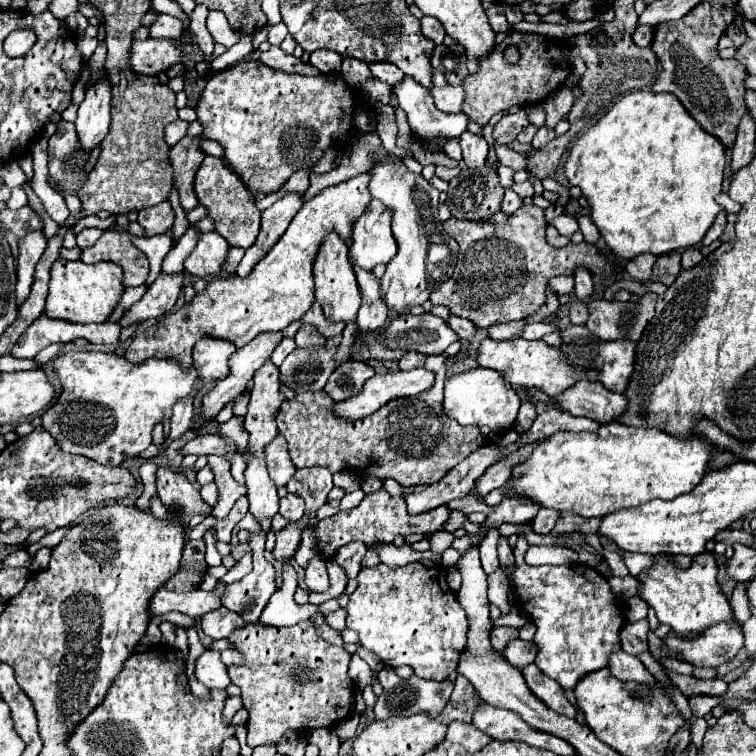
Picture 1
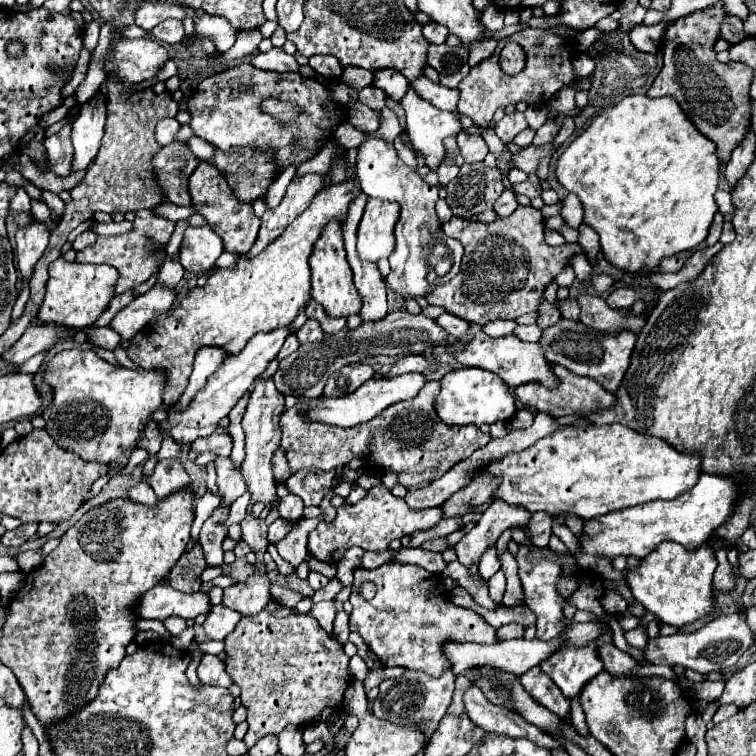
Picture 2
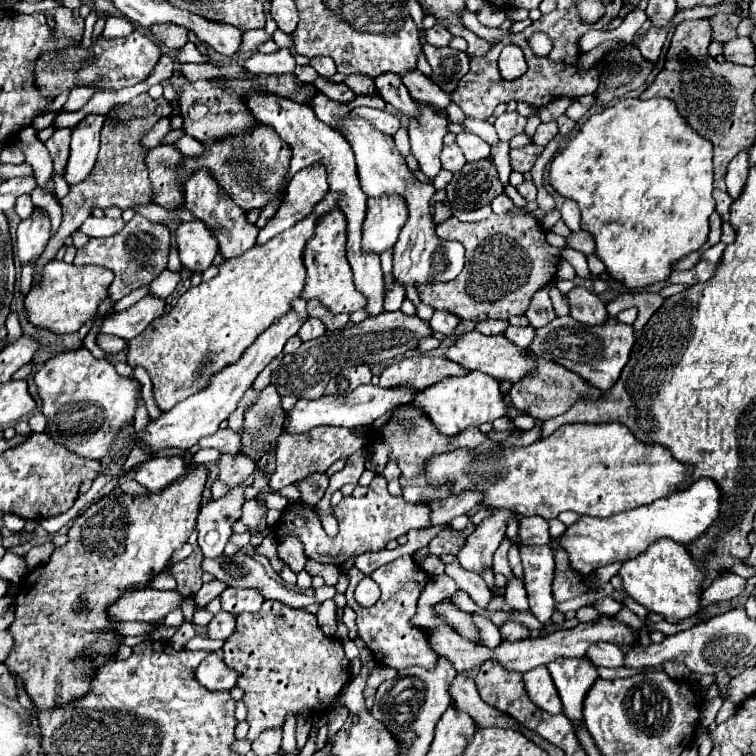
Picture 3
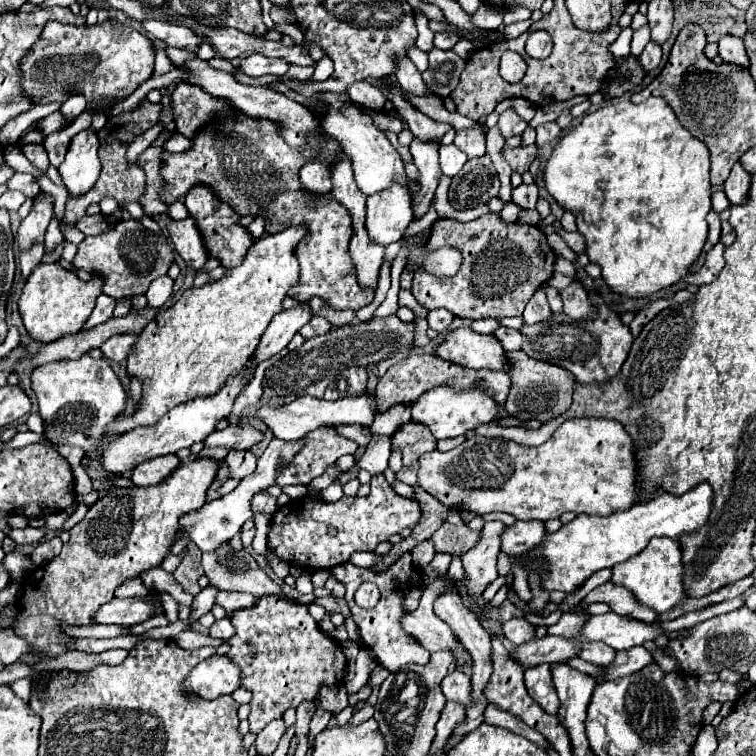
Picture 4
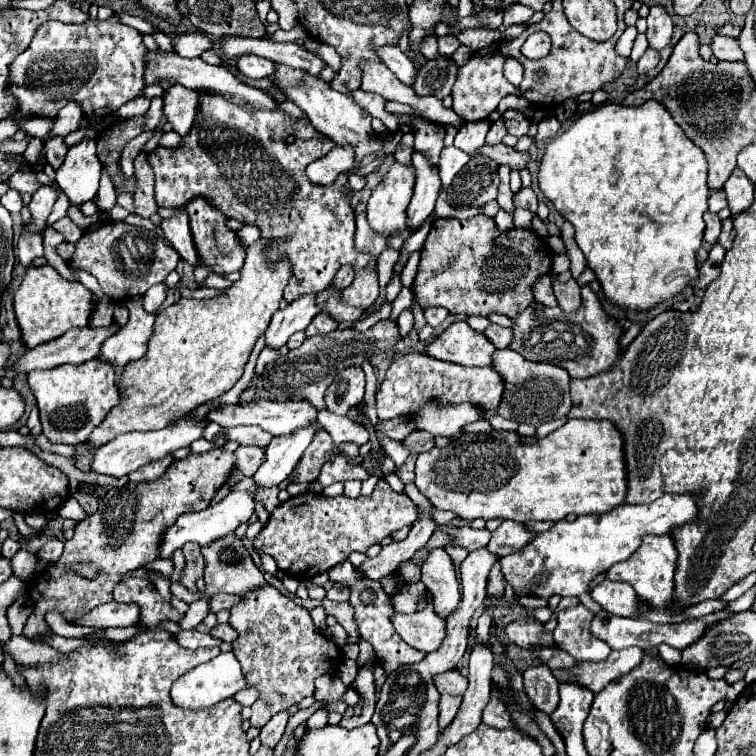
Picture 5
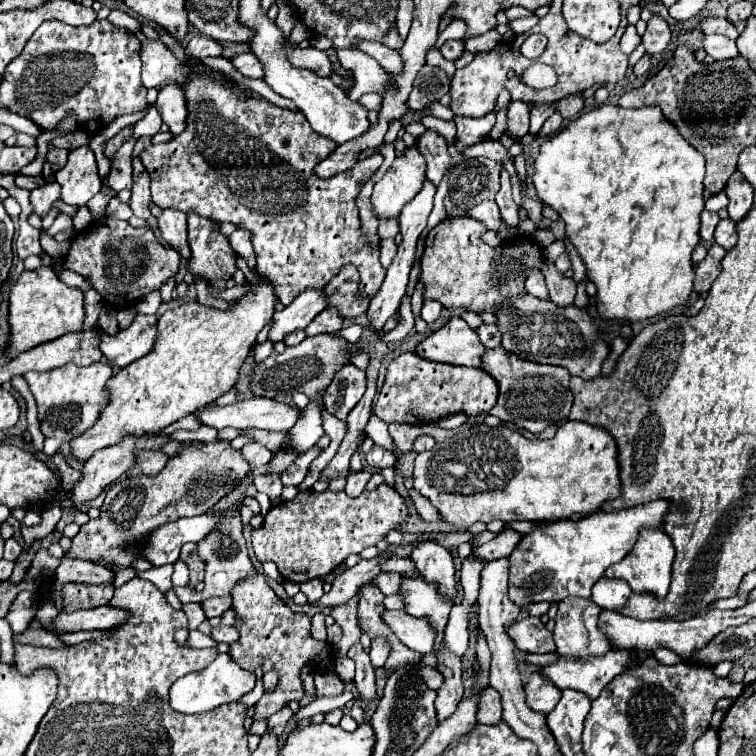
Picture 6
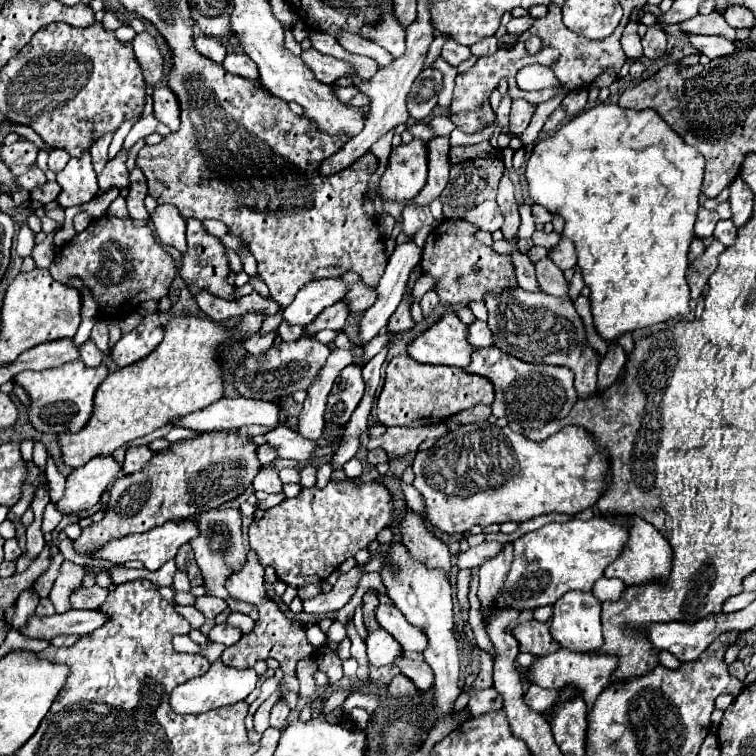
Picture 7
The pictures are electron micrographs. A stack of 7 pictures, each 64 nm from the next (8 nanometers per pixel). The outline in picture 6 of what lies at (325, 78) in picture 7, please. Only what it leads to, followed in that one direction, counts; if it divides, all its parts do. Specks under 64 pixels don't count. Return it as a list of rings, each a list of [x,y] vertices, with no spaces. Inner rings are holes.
[[[286,44],[286,46],[288,46],[288,58],[292,58],[292,62],[296,62],[296,66],[314,70],[322,78],[328,78],[334,72],[334,64],[326,52],[316,50],[312,46],[310,48],[294,48],[290,44]]]

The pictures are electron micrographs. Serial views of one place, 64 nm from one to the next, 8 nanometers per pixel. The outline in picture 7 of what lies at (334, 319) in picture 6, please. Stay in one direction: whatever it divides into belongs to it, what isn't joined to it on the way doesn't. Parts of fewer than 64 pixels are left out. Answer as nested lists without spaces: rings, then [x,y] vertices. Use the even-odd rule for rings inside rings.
[[[342,300],[342,302],[338,302],[338,304],[334,304],[334,306],[330,306],[330,308],[326,308],[312,324],[308,324],[306,328],[308,328],[308,332],[320,332],[320,330],[324,330],[324,328],[330,328],[330,330],[342,330],[344,328],[344,322],[346,322],[346,318],[348,318],[348,314],[350,314],[350,310],[348,310],[348,302],[346,300]]]

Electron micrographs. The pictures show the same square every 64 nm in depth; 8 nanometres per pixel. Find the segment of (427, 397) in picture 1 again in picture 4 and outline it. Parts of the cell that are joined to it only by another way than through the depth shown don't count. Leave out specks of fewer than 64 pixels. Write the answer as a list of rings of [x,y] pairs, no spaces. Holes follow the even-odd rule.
[[[414,422],[404,424],[392,436],[392,442],[396,448],[402,450],[404,466],[410,466],[412,462],[416,462],[424,452],[436,450],[436,438],[432,438],[432,434],[428,434],[428,430],[424,430],[424,426],[414,424]],[[316,428],[312,430],[312,434],[306,434],[304,450],[296,454],[296,460],[292,460],[292,466],[280,470],[276,484],[278,486],[288,486],[288,484],[308,486],[308,482],[320,476],[340,456],[354,454],[358,447],[354,440],[338,436],[334,428]]]

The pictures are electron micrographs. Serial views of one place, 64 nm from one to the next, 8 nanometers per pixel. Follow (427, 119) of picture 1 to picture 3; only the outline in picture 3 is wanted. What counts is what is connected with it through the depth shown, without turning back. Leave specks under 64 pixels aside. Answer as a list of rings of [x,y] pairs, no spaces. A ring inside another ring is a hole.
[[[416,102],[420,106],[420,118],[410,118],[410,146],[412,146],[412,154],[414,158],[418,160],[420,164],[420,170],[430,178],[434,180],[440,172],[440,150],[442,150],[442,136],[448,134],[448,118],[438,114],[436,110],[428,108],[426,104],[422,102]]]

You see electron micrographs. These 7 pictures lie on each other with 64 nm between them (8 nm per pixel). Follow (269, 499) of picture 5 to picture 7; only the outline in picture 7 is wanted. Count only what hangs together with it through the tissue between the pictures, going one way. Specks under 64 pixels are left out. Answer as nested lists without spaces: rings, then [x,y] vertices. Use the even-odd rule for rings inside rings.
[[[262,468],[260,474],[254,478],[254,490],[264,490],[268,494],[278,494],[282,492],[282,482],[278,478],[278,470],[272,470],[272,468]]]

